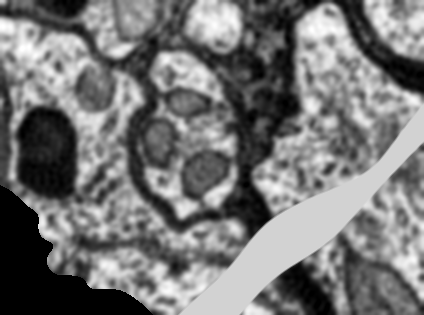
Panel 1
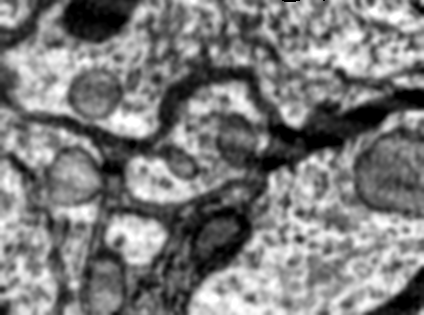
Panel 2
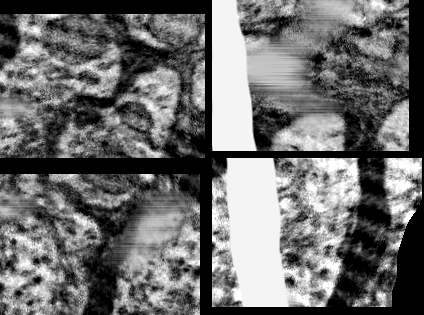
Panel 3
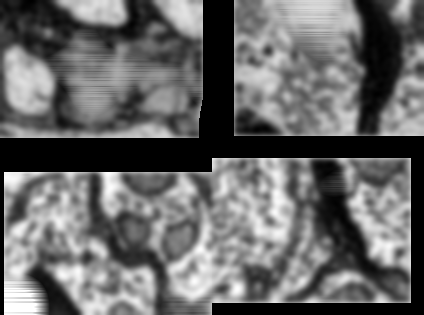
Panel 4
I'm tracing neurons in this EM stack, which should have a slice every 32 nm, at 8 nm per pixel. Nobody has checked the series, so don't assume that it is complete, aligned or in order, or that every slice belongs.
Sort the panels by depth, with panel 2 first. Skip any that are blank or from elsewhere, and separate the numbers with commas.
2, 3, 4, 1

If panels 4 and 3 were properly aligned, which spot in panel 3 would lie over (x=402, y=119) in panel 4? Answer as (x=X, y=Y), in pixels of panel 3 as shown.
(x=406, y=177)

